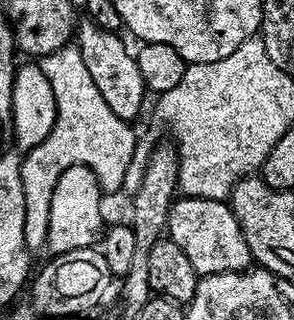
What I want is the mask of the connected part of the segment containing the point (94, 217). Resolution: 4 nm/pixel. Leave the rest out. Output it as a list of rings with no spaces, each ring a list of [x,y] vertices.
[[[74,165],[61,171],[57,187],[53,187],[53,199],[49,199],[49,223],[46,248],[52,254],[68,253],[74,249],[90,249],[100,240],[105,228],[103,205],[99,202],[101,190],[93,171],[84,165]]]

